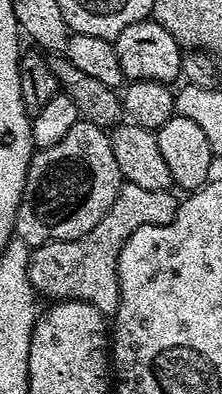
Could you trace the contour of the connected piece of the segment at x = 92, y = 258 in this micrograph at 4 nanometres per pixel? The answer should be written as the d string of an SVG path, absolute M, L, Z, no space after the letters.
M126 182L116 194L116 202L84 234L75 240L53 240L33 249L28 262L28 278L39 297L47 296L50 302L59 300L83 300L86 305L100 310L110 318L118 310L120 286L118 285L118 259L124 242L140 226L172 222L180 200L170 190L144 190L141 186Z

